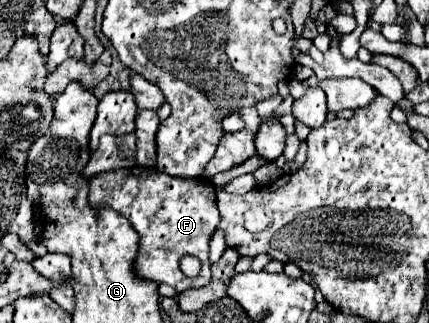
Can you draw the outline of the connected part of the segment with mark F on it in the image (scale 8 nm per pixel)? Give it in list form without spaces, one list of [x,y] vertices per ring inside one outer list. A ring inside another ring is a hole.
[[[143,166],[109,170],[89,178],[89,206],[97,210],[113,208],[133,224],[139,234],[139,260],[135,262],[137,276],[157,284],[165,282],[173,286],[177,294],[179,290],[201,288],[211,280],[209,242],[221,220],[211,180],[173,178],[155,168]],[[185,254],[197,254],[203,260],[203,272],[195,280],[187,278],[179,268],[179,258]],[[145,256],[149,256],[149,264],[143,264],[147,262]]]

